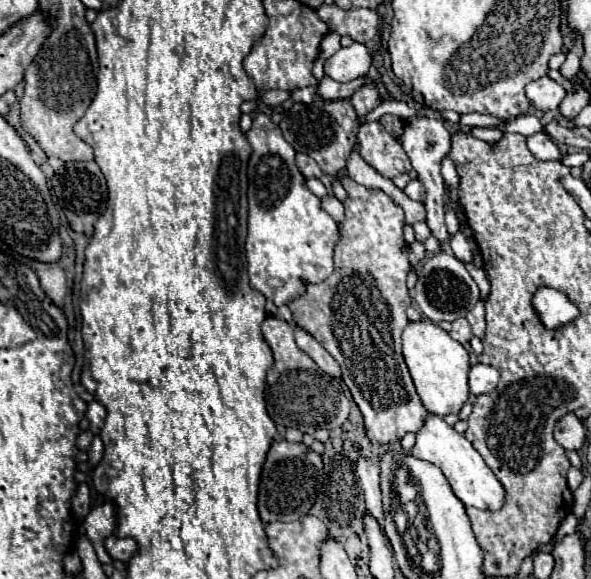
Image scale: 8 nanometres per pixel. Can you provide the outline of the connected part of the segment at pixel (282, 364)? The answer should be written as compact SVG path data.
M266 317L266 321L262 323L262 335L274 353L274 365L268 371L266 385L266 407L270 419L278 427L294 427L310 435L322 421L324 429L338 429L350 413L350 403L342 391L340 379L322 373L322 369L318 369L318 365L296 347L294 329L288 323L276 317Z

